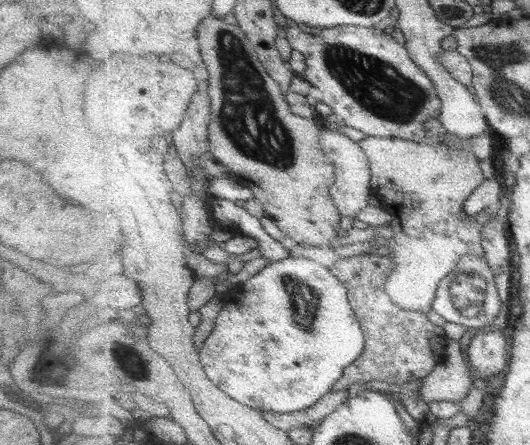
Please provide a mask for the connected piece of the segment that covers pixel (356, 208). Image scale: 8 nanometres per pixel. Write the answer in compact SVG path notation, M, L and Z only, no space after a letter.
M324 126L322 145L329 158L332 158L336 164L337 179L332 190L334 202L337 203L342 216L351 216L356 219L370 205L369 199L374 192L370 158L357 141L353 141L347 135L336 130L335 127Z

